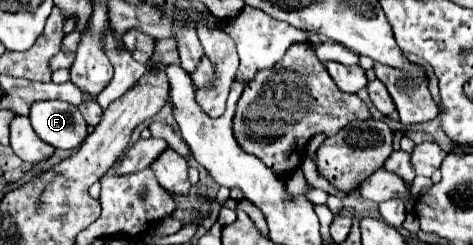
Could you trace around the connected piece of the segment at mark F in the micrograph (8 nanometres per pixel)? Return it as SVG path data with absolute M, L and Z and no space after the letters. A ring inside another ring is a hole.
M37 101L29 119L35 133L57 149L77 149L87 137L87 123L81 111L67 101Z

